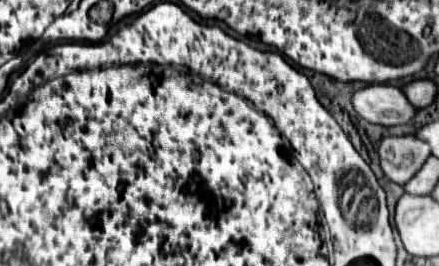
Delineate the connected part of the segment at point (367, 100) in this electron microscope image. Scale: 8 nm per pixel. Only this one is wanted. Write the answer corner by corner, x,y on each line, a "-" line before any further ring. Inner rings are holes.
372,84
358,90
352,98
354,110
372,124
396,126
408,124
418,112
404,92
390,84

